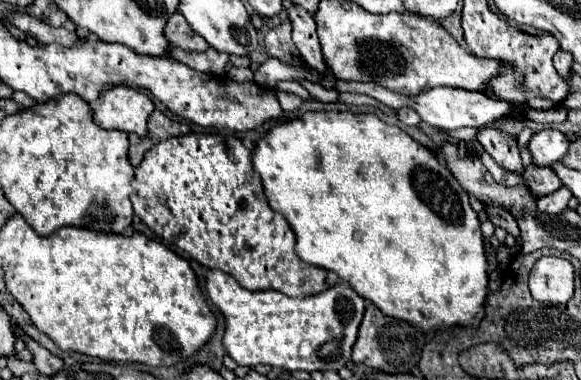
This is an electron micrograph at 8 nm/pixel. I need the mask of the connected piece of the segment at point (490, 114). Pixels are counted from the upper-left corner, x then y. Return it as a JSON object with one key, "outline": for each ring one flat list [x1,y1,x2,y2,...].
{"outline":[[337,80,337,90,339,92,361,92,361,94,367,94,379,102,383,102,385,106,389,108,403,108,403,106,409,106,413,108,423,122,435,126,435,128,441,128,441,130,455,130,455,128,465,128,465,126,473,126,473,128,481,128,481,126,487,126,491,124,493,120,499,120,503,116,507,116,509,108,513,108,513,104,505,102,505,100,499,100,499,98,493,98,493,96,487,96,483,92,469,92,469,90,461,90,461,88,449,88,449,86,437,86,437,88,431,88,427,92,421,92,419,96,413,96,413,98,403,98,401,94,395,94,395,92,389,92,387,88,381,88,379,84,359,84,359,82,341,82]]}

